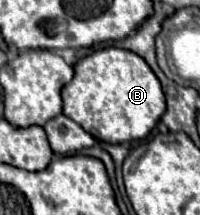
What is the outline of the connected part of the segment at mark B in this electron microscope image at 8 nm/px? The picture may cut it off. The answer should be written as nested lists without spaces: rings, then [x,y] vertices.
[[[107,47],[75,63],[73,79],[63,87],[63,113],[97,141],[125,143],[145,139],[165,113],[165,95],[159,79],[133,51]]]

